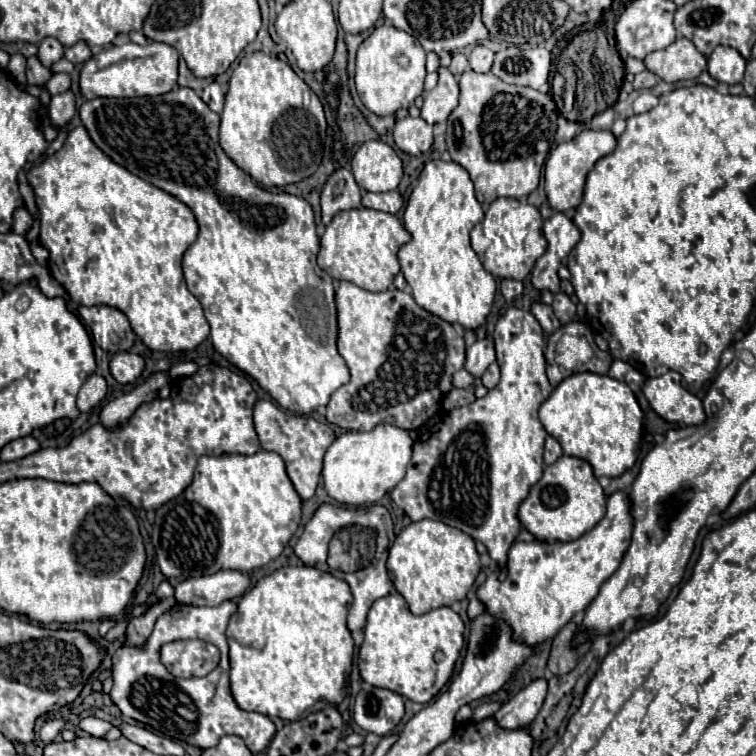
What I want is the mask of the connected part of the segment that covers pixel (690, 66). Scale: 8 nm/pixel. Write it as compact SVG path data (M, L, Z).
M678 37L666 49L648 53L644 57L644 65L662 81L676 83L696 79L706 69L706 57L694 47L690 39Z

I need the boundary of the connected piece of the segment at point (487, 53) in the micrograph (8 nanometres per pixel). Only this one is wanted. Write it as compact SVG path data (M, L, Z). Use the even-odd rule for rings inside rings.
M476 45L470 53L470 69L474 69L476 73L488 73L490 67L494 63L494 53L484 47L484 45Z

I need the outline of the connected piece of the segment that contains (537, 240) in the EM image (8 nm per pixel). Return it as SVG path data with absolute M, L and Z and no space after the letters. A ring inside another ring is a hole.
M500 197L488 207L484 221L470 231L470 243L484 269L494 277L522 281L532 271L536 259L546 251L540 211L518 199Z

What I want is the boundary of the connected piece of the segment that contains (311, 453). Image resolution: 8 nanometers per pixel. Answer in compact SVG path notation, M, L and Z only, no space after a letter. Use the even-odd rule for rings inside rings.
M258 401L256 403L254 425L256 425L256 433L260 437L262 449L274 451L284 459L288 477L294 483L298 495L302 499L312 497L314 491L316 491L316 485L320 481L322 457L324 457L326 449L332 445L332 441L336 439L336 433L332 431L332 427L326 425L326 423L320 423L316 419L310 419L310 417L288 415L286 411L282 411L272 401Z

